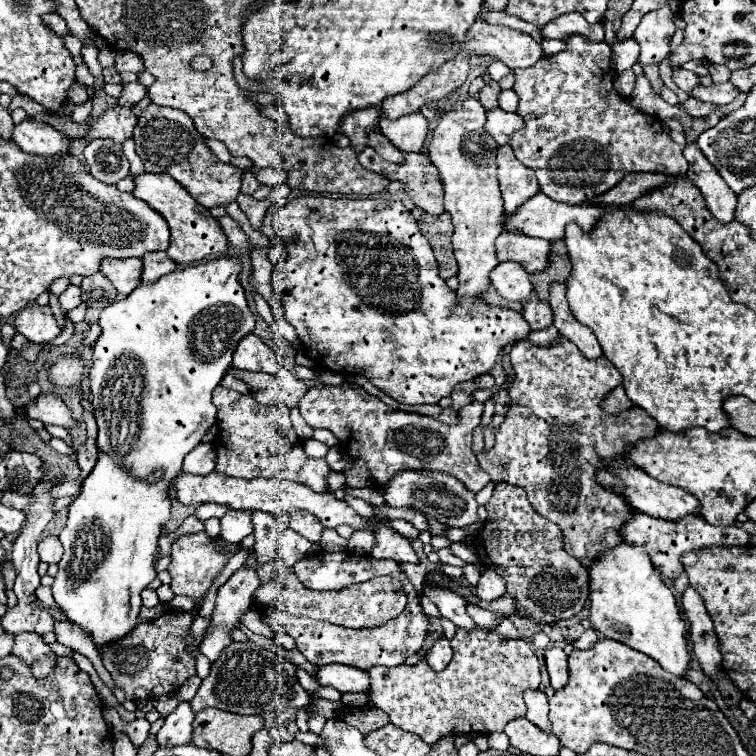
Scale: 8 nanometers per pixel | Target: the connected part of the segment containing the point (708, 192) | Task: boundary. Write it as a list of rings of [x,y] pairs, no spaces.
[[[696,143],[686,145],[684,157],[690,165],[686,175],[702,191],[710,213],[724,225],[732,223],[736,205],[738,205],[738,195],[732,189],[728,189],[728,185],[724,183],[720,173],[716,173],[712,163],[704,157],[704,153],[700,153]]]

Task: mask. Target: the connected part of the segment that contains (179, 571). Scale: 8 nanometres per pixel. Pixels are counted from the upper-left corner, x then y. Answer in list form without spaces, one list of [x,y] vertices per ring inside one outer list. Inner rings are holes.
[[[206,531],[202,533],[194,533],[194,535],[184,535],[180,537],[174,545],[172,545],[172,563],[168,565],[168,571],[172,575],[172,591],[174,595],[186,595],[194,601],[198,601],[196,609],[202,607],[206,593],[210,591],[214,579],[220,575],[220,571],[228,565],[228,561],[232,559],[232,555],[236,555],[238,551],[242,551],[240,543],[228,543],[224,539],[218,537],[210,537]],[[216,547],[222,547],[222,551],[216,551]]]

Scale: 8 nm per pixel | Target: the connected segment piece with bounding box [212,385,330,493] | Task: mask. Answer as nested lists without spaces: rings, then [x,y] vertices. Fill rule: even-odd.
[[[218,385],[214,389],[212,395],[214,407],[218,409],[218,427],[220,433],[214,439],[214,449],[218,453],[216,459],[216,471],[224,473],[224,475],[232,475],[232,477],[240,477],[240,479],[256,479],[256,477],[264,477],[264,479],[290,479],[290,481],[298,481],[308,485],[310,489],[324,493],[328,491],[328,473],[330,467],[324,459],[310,459],[304,453],[304,441],[296,435],[288,409],[284,405],[270,405],[264,407],[260,405],[252,395],[240,395],[240,393],[232,393],[228,389],[224,389],[222,385]]]

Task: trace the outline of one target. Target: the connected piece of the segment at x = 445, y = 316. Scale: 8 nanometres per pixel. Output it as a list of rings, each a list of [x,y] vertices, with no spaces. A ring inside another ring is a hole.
[[[302,195],[296,199],[290,199],[276,215],[274,215],[274,229],[276,235],[284,241],[288,257],[272,271],[272,283],[274,291],[282,301],[282,307],[286,311],[288,323],[296,329],[296,335],[300,337],[306,355],[322,369],[330,369],[336,373],[362,373],[366,375],[378,389],[382,389],[386,395],[390,395],[398,403],[438,403],[442,397],[448,397],[452,389],[468,379],[476,379],[484,373],[488,373],[500,349],[512,341],[524,339],[530,333],[528,323],[524,317],[516,311],[502,309],[502,307],[490,307],[482,299],[476,301],[458,301],[456,293],[448,289],[444,279],[438,275],[438,261],[432,253],[432,247],[428,245],[428,239],[420,233],[416,219],[402,203],[388,203],[382,199],[332,199],[332,197],[310,197]]]

